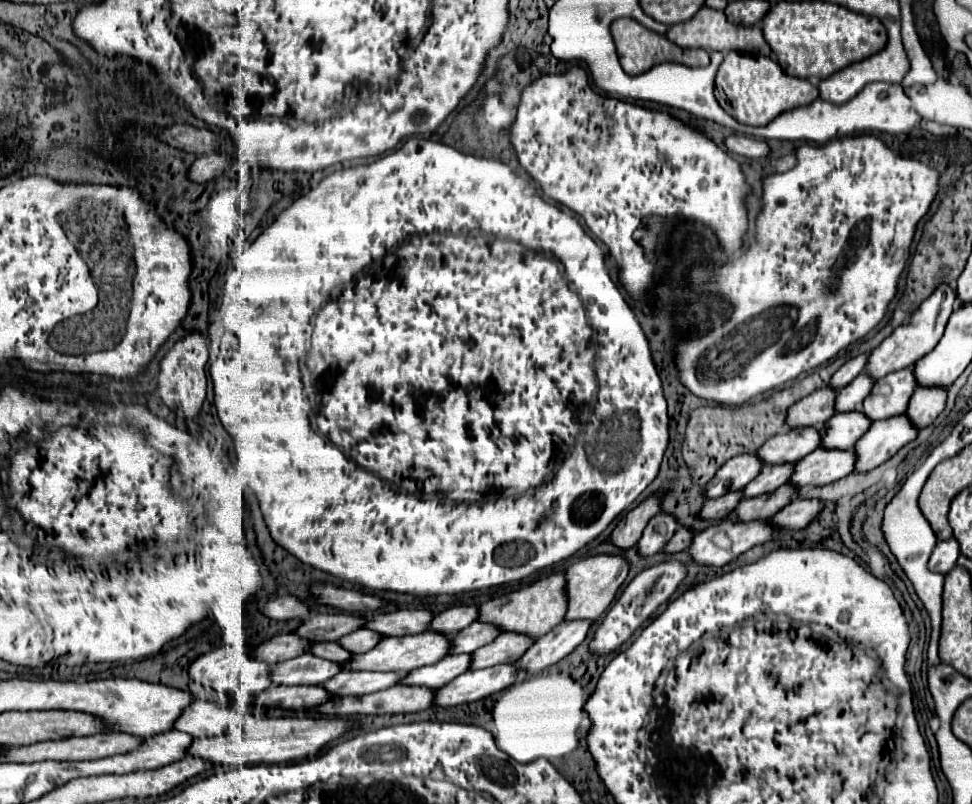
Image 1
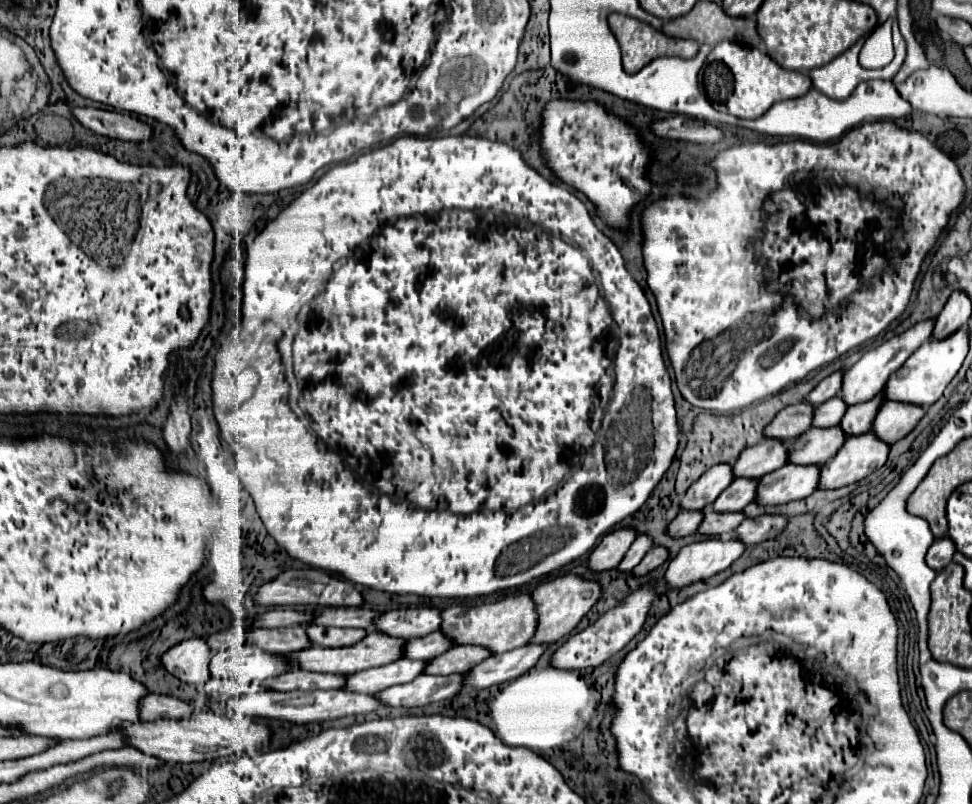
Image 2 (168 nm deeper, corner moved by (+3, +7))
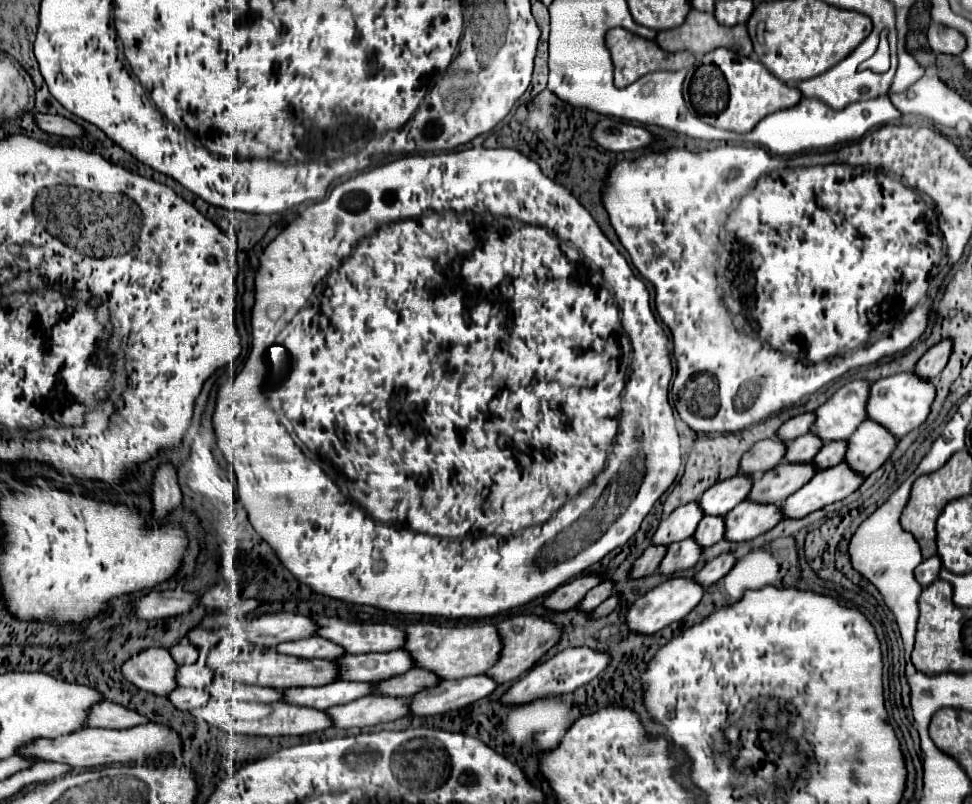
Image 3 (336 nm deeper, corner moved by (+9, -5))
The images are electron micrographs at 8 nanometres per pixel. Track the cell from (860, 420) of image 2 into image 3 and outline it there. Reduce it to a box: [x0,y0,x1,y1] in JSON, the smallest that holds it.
[814,440,848,470]

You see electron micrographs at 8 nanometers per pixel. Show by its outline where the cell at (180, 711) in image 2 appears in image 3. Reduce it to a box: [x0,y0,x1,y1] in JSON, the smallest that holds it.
[88,702,148,730]

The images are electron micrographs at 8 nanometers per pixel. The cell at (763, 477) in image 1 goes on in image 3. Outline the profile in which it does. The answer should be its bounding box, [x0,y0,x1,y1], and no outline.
[694,516,726,548]

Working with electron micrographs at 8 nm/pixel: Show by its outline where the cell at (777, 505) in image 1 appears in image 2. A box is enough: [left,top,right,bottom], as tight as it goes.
[698,506,744,536]

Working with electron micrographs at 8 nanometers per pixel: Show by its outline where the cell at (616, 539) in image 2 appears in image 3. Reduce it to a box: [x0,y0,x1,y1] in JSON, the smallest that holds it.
[544,574,602,612]

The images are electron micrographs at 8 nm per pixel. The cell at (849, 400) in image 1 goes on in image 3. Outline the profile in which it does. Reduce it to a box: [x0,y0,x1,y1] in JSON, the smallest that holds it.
[786,430,822,462]

